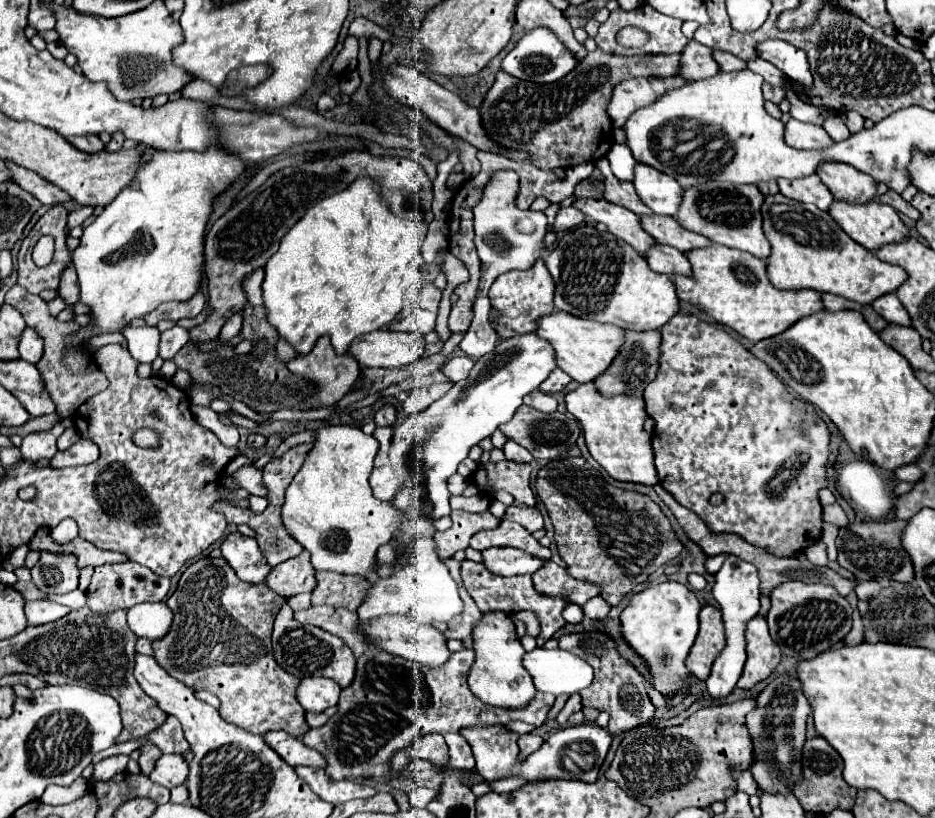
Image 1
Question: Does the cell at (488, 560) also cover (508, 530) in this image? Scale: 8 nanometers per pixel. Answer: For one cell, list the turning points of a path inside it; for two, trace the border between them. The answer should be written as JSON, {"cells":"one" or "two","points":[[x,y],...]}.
{"cells":"two","points":[[482,549],[493,547],[514,547],[515,549],[525,551],[525,553],[529,553],[530,555],[538,557],[538,559],[542,559],[544,561]]}

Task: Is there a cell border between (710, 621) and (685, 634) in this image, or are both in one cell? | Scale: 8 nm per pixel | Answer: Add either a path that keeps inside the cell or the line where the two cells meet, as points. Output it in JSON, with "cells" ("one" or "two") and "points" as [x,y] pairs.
{"cells":"two","points":[[693,678],[685,667],[684,662],[699,632],[699,613],[703,603]]}

